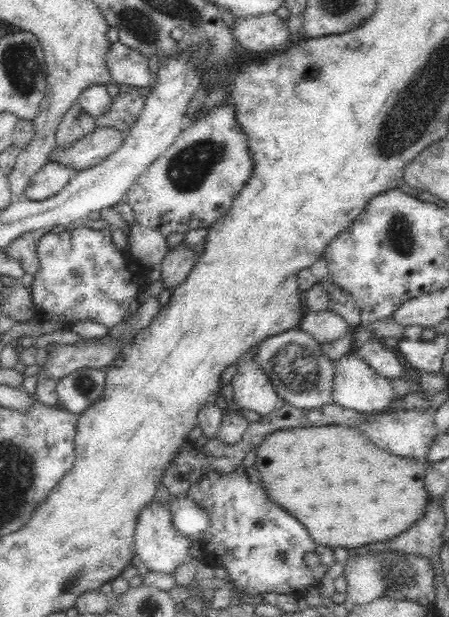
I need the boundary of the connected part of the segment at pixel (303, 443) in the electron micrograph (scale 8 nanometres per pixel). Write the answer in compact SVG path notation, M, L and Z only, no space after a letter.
M337 424L326 426L311 426L300 427L288 430L281 430L275 432L273 435L267 436L265 440L261 441L256 449L256 459L253 467L253 471L258 473L259 481L261 485L267 489L269 496L281 504L285 510L289 510L293 516L297 516L305 528L309 530L311 538L317 542L317 544L323 544L323 546L331 546L331 548L357 548L369 542L383 542L383 540L389 540L401 532L405 532L417 518L423 516L425 508L431 503L429 502L429 493L423 486L423 480L425 470L429 466L429 460L425 459L413 459L413 457L400 457L385 449L379 448L373 441L369 440L361 431L348 428L347 426L339 426Z

